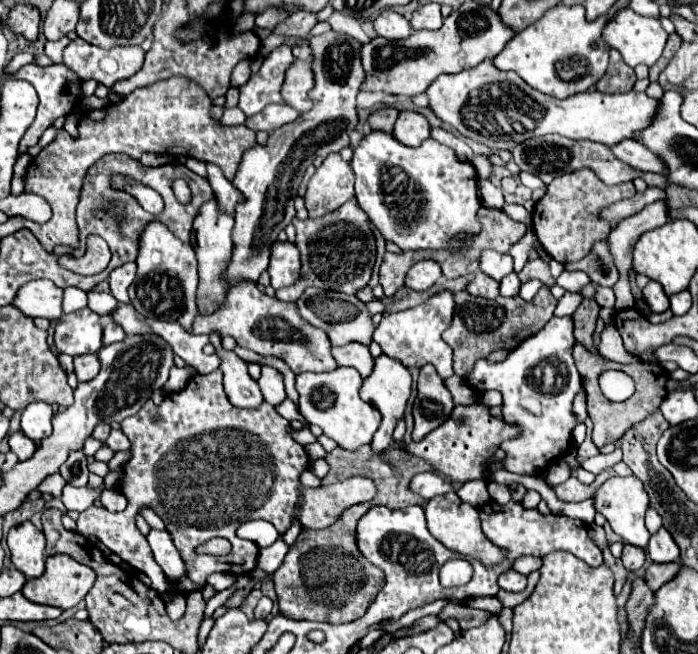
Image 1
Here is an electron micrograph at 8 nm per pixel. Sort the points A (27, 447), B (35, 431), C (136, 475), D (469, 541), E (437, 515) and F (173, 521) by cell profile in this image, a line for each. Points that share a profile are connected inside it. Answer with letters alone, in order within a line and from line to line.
A
B
C F
D E

